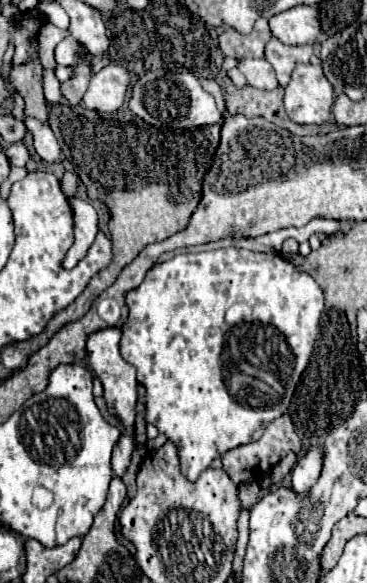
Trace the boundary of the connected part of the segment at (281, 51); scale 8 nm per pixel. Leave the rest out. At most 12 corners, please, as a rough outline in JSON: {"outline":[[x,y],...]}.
{"outline":[[271,38],[265,58],[279,86],[287,86],[295,64],[309,62],[311,46],[285,46]]}

